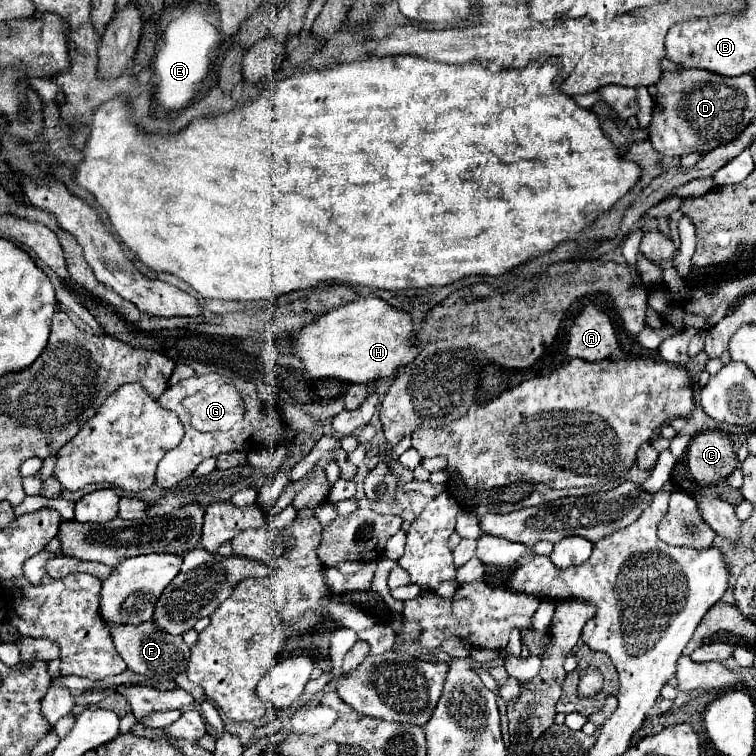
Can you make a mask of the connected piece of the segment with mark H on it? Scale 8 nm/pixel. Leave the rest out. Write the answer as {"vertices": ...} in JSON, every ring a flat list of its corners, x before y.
{"vertices":[[374,295,334,307,314,323,298,329,292,349,294,357,304,363,302,375,306,379,338,379,358,385,390,377,418,355,412,345,412,317]]}

